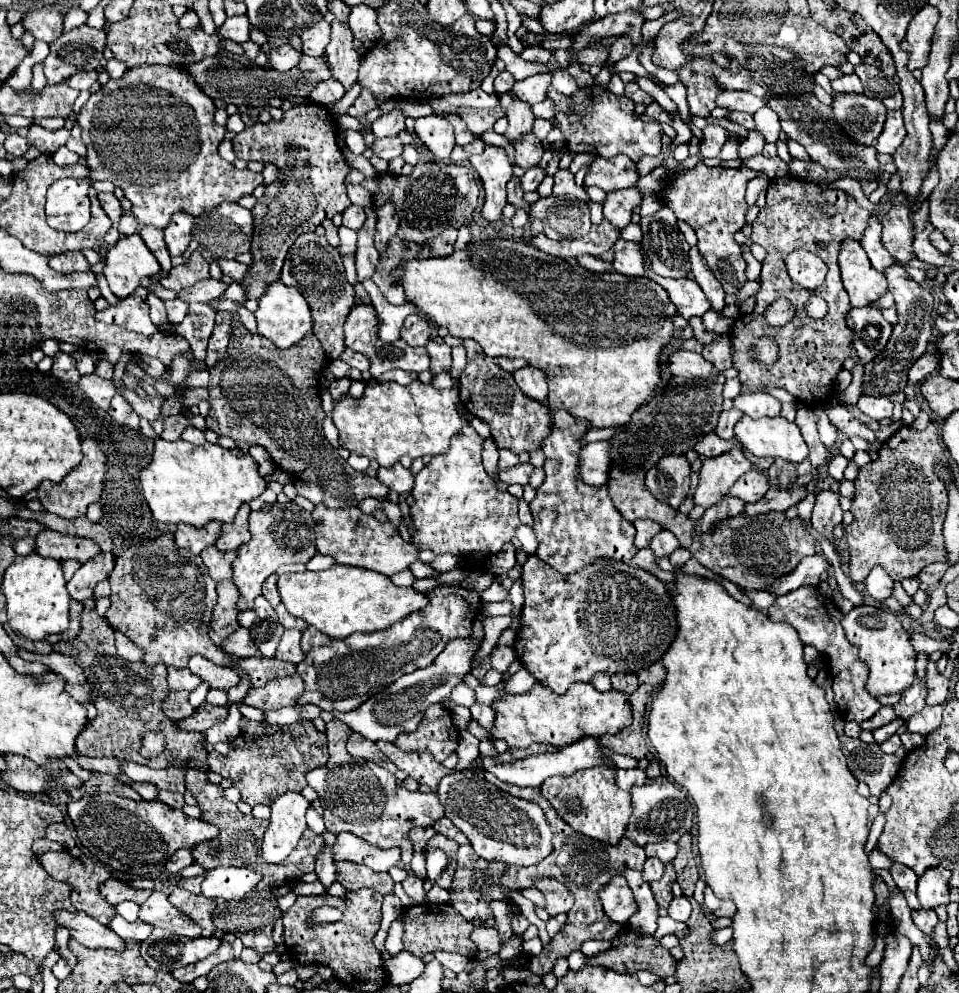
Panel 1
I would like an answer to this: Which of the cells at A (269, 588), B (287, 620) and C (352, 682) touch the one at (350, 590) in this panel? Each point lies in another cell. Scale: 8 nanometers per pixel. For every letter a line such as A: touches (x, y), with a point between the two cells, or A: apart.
A: touches (278, 590)
B: touches (294, 615)
C: touches (369, 631)

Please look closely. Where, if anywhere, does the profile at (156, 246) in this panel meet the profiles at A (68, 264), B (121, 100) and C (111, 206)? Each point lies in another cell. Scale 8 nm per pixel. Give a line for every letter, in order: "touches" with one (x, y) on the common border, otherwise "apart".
A: apart
B: touches (151, 226)
C: apart

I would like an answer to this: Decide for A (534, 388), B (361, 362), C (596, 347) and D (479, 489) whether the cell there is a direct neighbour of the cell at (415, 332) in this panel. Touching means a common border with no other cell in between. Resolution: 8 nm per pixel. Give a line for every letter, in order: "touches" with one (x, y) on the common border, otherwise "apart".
A: apart
B: apart
C: touches (425, 317)
D: apart

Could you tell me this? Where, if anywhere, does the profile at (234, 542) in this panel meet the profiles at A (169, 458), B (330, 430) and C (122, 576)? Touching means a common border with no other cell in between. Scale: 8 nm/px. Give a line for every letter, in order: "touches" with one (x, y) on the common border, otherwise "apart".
A: touches (236, 513)
B: apart
C: apart

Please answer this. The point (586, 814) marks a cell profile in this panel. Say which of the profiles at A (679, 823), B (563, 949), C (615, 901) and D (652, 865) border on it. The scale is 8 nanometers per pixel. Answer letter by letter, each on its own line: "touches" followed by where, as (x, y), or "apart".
A: touches (629, 815)
B: touches (573, 827)
C: apart
D: apart

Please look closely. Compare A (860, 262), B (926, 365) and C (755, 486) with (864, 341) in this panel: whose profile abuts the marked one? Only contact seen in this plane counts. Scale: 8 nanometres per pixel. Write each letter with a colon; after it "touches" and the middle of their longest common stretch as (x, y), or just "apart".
A: touches (862, 306)
B: apart
C: apart

